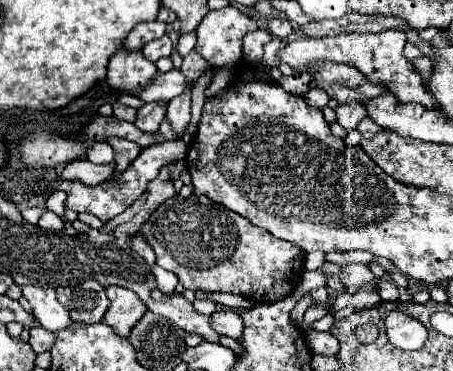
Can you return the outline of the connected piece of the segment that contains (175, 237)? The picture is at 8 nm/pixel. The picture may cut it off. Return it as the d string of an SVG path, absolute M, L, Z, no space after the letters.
M177 194L169 198L151 214L139 234L155 250L157 264L177 274L179 282L195 292L229 292L263 304L289 296L301 282L305 252L299 246L277 240L265 228L253 226L207 196L183 198Z

